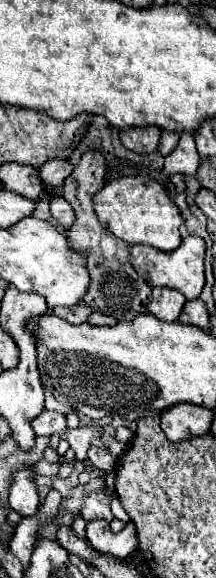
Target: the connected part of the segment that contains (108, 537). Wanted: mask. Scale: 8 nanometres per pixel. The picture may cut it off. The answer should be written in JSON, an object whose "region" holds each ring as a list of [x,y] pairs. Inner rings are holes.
{"region":[[[90,522],[86,526],[86,538],[94,550],[108,554],[112,558],[120,558],[120,560],[130,556],[134,552],[134,548],[138,546],[136,528],[132,522],[128,522],[126,528],[118,534],[114,534],[110,530],[108,522]]]}

